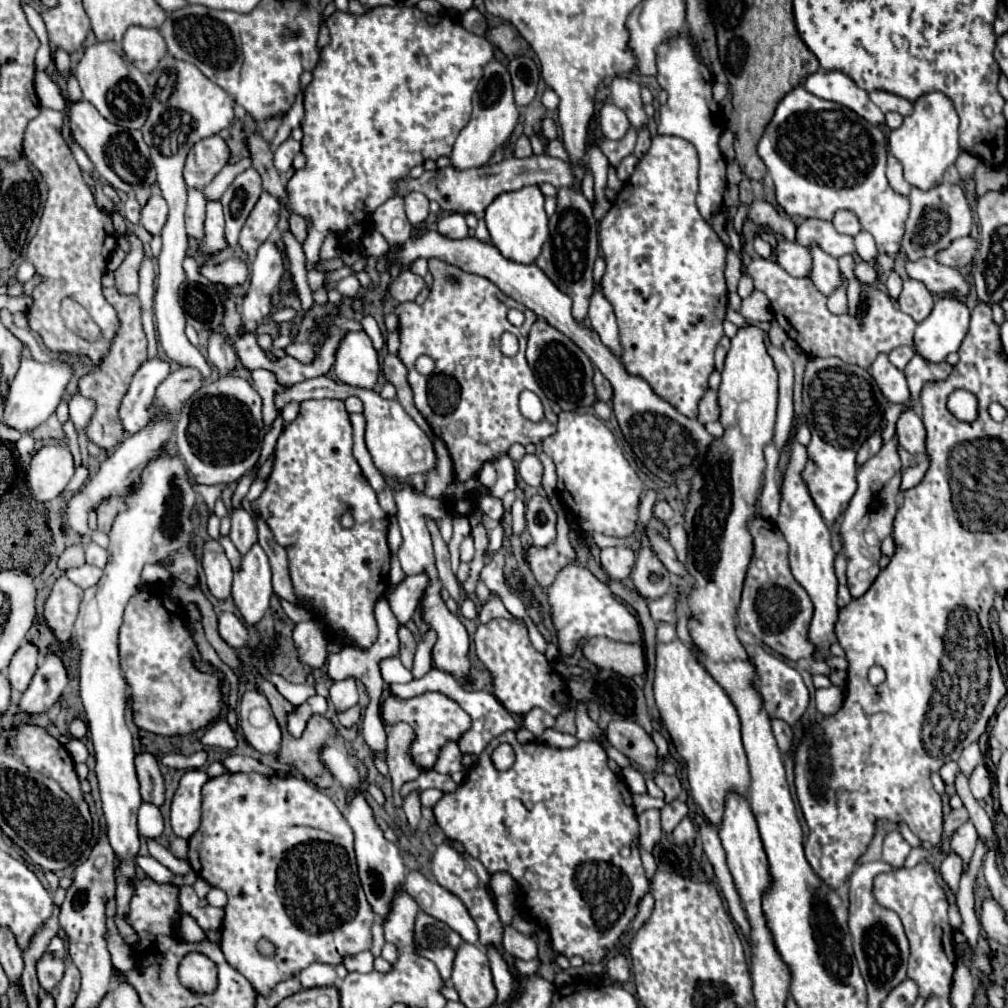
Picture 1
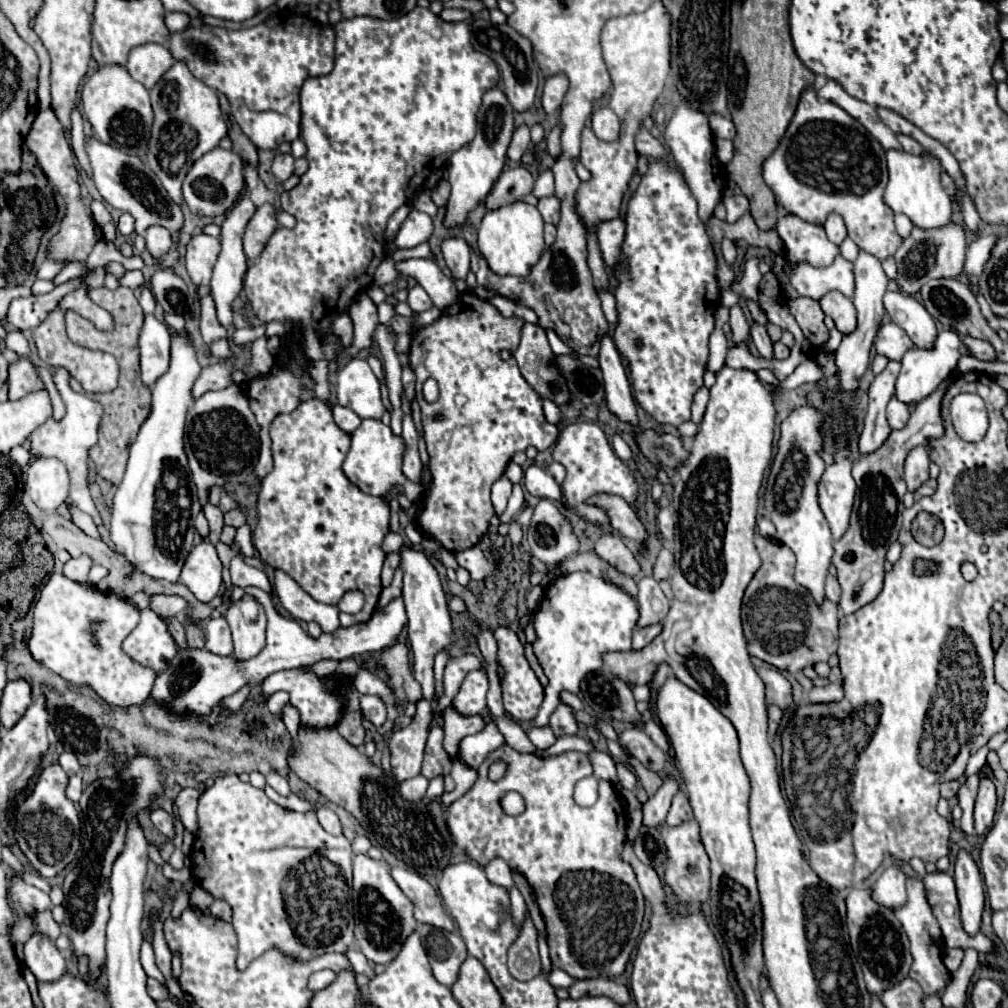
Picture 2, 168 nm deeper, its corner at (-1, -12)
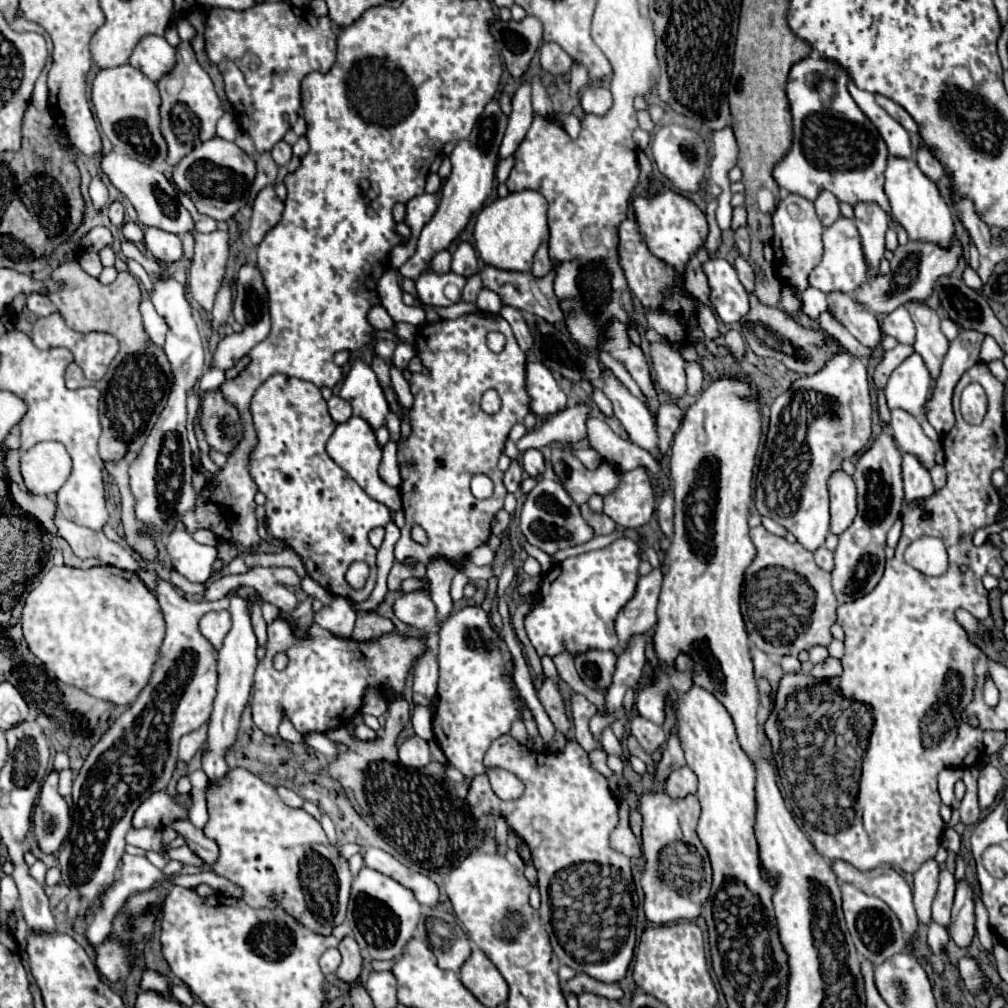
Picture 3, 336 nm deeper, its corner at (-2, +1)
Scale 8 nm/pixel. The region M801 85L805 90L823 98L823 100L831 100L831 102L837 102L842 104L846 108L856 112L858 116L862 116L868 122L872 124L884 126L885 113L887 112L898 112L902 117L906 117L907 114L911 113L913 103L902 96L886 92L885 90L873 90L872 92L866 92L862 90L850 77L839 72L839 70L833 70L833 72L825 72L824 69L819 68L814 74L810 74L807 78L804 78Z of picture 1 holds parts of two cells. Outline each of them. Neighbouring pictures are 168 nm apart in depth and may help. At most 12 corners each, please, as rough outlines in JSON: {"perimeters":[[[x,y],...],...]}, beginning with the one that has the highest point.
{"perimeters":[[[819,68],[801,85],[884,126],[869,93],[839,70]],[[885,90],[869,92],[882,113],[911,113],[913,103]]]}

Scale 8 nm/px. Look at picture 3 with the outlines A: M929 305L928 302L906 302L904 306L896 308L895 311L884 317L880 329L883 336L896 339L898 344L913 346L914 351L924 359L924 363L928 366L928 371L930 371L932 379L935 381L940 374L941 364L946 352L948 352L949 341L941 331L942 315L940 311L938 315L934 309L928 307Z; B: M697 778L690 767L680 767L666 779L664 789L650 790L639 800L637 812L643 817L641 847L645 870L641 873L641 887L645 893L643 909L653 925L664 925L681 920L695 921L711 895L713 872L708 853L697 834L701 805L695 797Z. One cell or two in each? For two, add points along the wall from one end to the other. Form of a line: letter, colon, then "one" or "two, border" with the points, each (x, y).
A: two, border (904, 306), (914, 325), (913, 345)
B: two, border (664, 789), (674, 799), (681, 798), (687, 794), (694, 794)

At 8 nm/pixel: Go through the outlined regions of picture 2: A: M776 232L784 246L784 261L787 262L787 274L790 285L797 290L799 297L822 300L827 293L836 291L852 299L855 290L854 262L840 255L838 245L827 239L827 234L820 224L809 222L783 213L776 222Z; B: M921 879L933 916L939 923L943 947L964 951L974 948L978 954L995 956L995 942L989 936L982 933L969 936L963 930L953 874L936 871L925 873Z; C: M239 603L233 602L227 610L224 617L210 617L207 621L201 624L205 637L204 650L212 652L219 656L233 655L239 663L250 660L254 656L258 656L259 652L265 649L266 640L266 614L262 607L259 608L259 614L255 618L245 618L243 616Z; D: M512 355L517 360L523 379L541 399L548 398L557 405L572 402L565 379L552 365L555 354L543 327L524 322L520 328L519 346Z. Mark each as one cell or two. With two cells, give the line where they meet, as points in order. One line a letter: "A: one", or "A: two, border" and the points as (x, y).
A: two, border (839, 255), (826, 266), (815, 267), (806, 262), (798, 262), (789, 267)
B: one
C: two, border (224, 617), (231, 632), (232, 654)
D: one

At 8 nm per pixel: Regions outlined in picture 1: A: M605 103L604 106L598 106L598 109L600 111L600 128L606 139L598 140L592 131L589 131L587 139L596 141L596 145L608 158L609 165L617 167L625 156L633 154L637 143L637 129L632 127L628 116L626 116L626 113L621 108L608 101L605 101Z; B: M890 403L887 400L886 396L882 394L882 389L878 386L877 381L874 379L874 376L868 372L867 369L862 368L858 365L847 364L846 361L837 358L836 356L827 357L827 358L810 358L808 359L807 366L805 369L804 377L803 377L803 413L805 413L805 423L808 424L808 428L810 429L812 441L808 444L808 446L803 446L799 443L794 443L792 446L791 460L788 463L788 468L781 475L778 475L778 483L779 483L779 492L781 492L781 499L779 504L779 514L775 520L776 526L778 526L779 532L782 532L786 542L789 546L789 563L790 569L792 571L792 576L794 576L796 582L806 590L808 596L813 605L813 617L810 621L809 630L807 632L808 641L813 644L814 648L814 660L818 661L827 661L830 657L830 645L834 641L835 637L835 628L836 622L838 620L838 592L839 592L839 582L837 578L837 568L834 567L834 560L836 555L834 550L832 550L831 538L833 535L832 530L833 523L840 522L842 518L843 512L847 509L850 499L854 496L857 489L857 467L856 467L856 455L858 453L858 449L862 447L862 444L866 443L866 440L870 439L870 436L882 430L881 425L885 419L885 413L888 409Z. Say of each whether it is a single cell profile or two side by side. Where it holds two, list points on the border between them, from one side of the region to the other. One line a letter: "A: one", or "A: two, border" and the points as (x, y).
A: two, border (631, 126), (620, 139), (606, 139)
B: two, border (807, 447), (807, 459), (800, 472), (801, 480), (821, 517), (831, 526)

